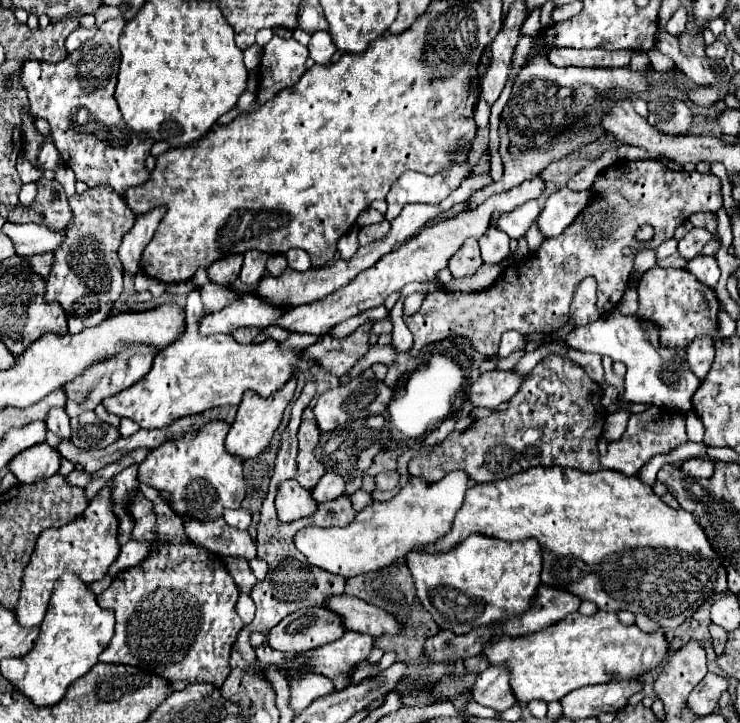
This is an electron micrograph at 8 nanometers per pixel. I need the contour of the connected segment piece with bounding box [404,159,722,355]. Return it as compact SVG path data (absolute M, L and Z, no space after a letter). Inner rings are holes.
M656 159L616 163L598 173L592 191L594 199L562 235L546 239L538 253L510 265L492 287L478 293L428 293L420 311L404 317L414 333L414 347L410 351L416 355L428 343L462 335L474 343L478 353L496 355L500 337L508 329L522 335L552 335L568 323L572 295L578 283L590 275L597 281L598 309L604 313L606 305L606 311L612 311L620 303L632 271L632 255L622 253L626 247L632 247L632 253L642 247L656 249L662 241L674 237L674 229L692 213L722 209L722 183L716 175L672 171ZM642 225L654 229L654 237L648 243L634 239Z

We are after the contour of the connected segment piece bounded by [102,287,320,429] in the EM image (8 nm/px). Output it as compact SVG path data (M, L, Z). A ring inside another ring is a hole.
M196 287L188 293L186 301L186 335L156 355L154 367L142 377L142 381L134 383L134 387L128 387L126 391L120 391L118 395L104 399L102 405L108 409L108 413L130 417L144 429L160 429L180 417L204 413L214 407L238 405L242 393L248 389L268 397L290 381L296 371L306 373L320 367L316 359L304 359L302 349L282 349L274 339L244 345L232 335L202 337L196 331L196 321L200 319L198 307L202 307L202 299Z

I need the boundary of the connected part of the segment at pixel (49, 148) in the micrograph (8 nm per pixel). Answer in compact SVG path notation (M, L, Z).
M50 135L46 137L46 143L42 145L42 151L38 155L38 163L46 169L52 169L52 171L56 171L60 167L60 155L58 155L58 149L54 147L54 141L50 139Z

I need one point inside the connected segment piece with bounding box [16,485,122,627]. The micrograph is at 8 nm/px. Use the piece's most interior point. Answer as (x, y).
(88, 545)

